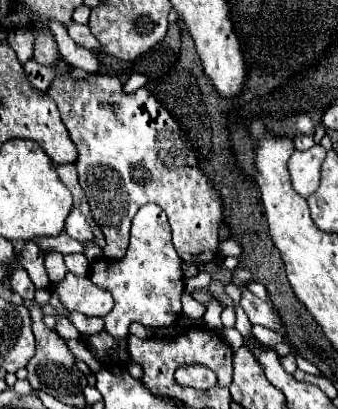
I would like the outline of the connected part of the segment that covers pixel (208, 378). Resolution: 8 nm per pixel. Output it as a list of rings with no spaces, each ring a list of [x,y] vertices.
[[[180,367],[176,371],[176,381],[180,385],[196,389],[210,389],[217,381],[216,374],[207,367]]]

